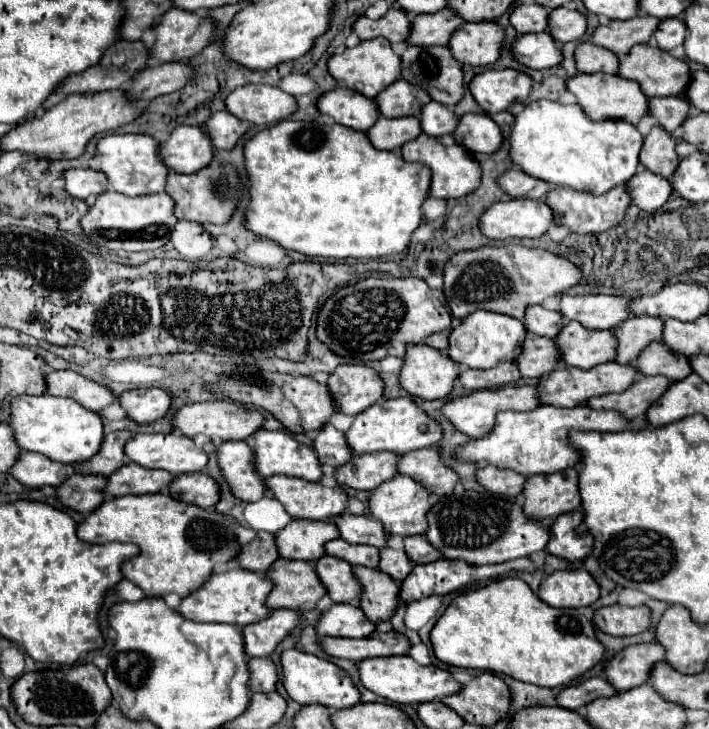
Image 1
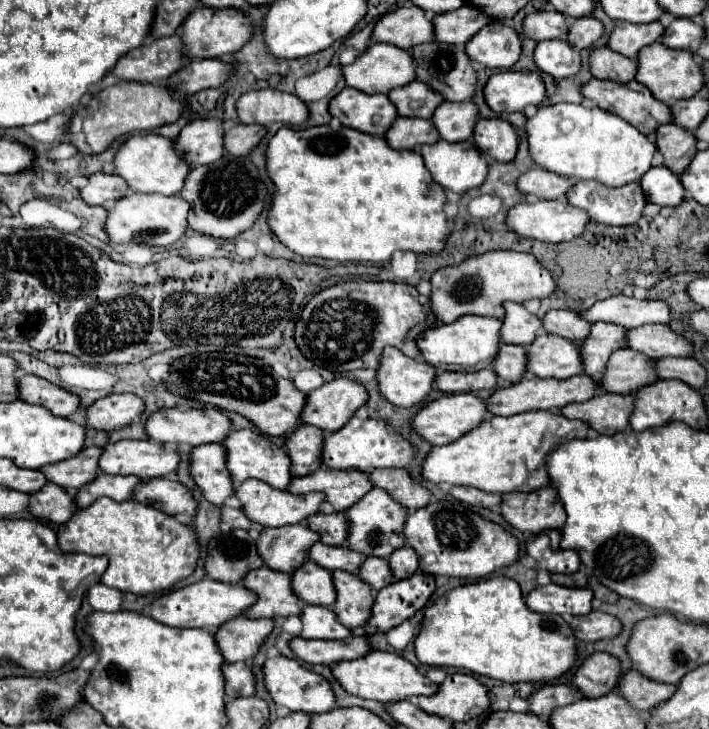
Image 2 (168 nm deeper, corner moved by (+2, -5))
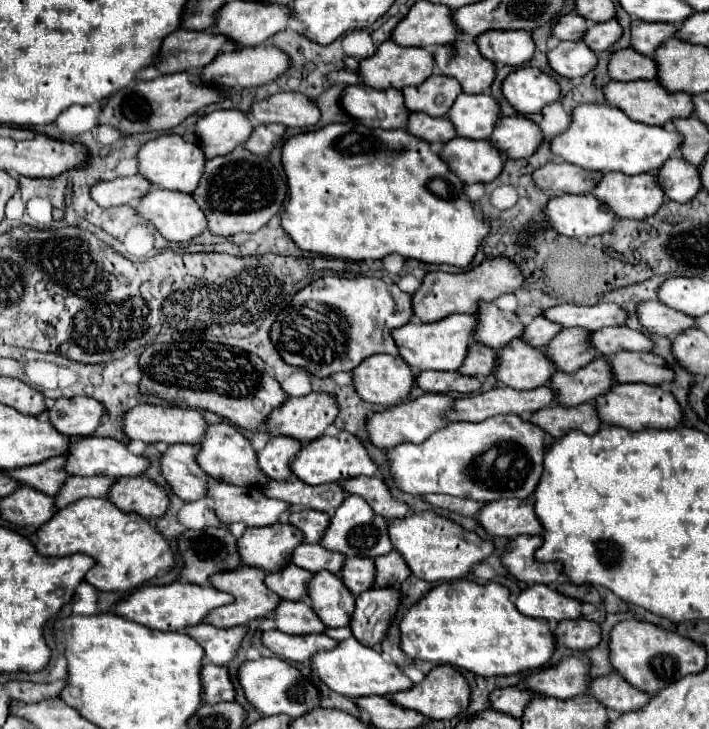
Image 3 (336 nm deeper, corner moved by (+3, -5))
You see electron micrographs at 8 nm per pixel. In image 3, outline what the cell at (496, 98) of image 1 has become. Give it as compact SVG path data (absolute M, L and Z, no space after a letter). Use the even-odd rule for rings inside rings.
M526 66L506 76L502 82L502 94L520 114L534 114L540 112L544 104L558 100L560 88L554 78L542 70Z

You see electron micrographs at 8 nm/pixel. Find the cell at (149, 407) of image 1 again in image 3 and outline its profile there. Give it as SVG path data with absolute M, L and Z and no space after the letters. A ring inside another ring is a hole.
M58 398L52 408L48 408L50 422L54 428L66 436L90 436L100 426L106 416L106 406L94 398Z

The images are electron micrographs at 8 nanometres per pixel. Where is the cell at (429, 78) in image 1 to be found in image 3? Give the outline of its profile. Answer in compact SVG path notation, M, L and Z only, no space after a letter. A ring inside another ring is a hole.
M456 38L450 44L436 46L434 52L436 72L442 76L456 78L466 94L488 92L494 80L494 64L480 56L474 42Z

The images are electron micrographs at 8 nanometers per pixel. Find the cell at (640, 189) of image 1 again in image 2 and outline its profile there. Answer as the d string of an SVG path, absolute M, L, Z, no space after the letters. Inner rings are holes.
M653 166L645 178L641 178L641 186L649 202L659 206L679 206L685 200L685 188L679 176L667 166Z

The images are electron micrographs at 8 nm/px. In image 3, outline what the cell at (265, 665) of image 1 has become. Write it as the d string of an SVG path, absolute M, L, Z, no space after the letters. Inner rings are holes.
M206 662L202 666L202 684L204 684L204 702L232 702L236 698L236 690L230 682L230 674L226 666L216 666Z

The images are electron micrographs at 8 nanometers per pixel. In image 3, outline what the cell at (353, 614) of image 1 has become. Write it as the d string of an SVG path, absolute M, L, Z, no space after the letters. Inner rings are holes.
M282 600L274 610L276 628L286 634L324 634L326 626L320 622L316 612L308 602L288 602Z

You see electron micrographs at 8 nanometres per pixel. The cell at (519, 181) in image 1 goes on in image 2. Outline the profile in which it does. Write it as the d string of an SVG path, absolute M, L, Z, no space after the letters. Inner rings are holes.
M533 168L533 170L525 172L517 182L517 188L523 194L539 196L539 198L545 198L545 200L565 198L565 194L571 186L573 186L571 178L565 178L561 174L553 174L545 168Z

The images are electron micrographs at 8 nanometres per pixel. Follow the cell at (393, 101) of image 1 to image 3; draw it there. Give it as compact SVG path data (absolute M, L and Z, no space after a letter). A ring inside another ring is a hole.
M432 74L420 86L402 90L406 108L410 112L424 112L428 116L444 116L460 92L462 88L454 78L440 74Z

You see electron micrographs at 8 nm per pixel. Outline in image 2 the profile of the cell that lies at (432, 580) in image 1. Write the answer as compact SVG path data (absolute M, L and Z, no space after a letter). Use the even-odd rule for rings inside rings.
M415 574L413 578L405 578L381 588L373 600L371 616L363 626L367 636L385 634L401 622L409 620L425 606L433 590L435 578L427 574Z

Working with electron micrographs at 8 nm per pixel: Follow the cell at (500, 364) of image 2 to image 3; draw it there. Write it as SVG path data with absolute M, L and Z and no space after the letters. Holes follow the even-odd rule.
M472 342L468 356L464 360L464 366L460 368L460 374L468 374L468 376L490 376L496 370L496 354L492 348L480 344L480 342Z

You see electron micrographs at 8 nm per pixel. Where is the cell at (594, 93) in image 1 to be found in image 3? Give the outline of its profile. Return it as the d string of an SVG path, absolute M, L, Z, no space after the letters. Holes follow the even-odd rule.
M634 80L634 82L608 82L608 86L604 86L604 96L608 100L608 104L624 110L624 114L628 114L628 118L632 118L634 122L644 122L648 126L664 126L666 122L674 120L674 118L684 118L684 116L692 116L692 100L688 94L678 92L678 94L670 94L666 90L660 90L660 84L656 80Z

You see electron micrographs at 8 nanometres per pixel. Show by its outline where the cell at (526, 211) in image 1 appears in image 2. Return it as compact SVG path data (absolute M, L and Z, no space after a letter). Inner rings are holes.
M541 200L541 202L525 202L517 204L509 210L507 224L511 230L515 230L523 238L543 240L543 242L567 242L577 238L585 232L587 224L591 222L589 214L585 210L579 210L571 206L567 200Z

